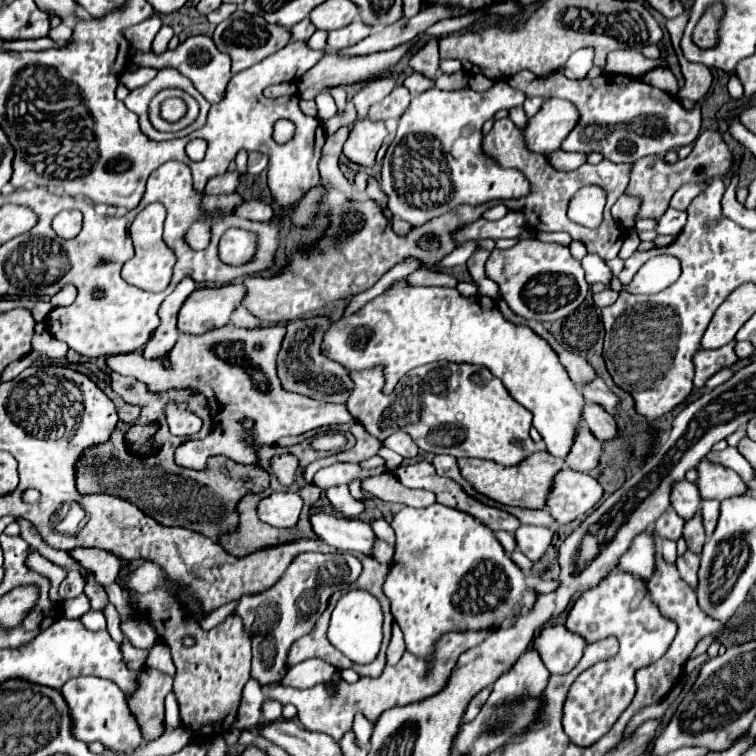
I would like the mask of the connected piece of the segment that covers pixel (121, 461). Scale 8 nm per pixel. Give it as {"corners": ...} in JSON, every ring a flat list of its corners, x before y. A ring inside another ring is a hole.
{"corners":[[111,374,111,388,129,404,141,406,141,414,133,424,153,424,157,422,159,428,155,436,149,440,153,452,135,452,131,444,125,440,127,430,131,424,119,422,117,430,113,432,111,440,91,448,85,452,85,456,77,464,77,490,81,494,93,494,93,492,109,492,115,496,121,496,133,504,137,504,145,514,153,516,161,524,169,526,181,526,195,530,203,536,209,536,211,540,219,540,221,534,235,532,239,526,239,512,237,504,247,494,259,494,269,488,269,472,255,464,239,464,225,456,211,456,207,460,207,470,193,472,189,468,177,468,173,454,179,444,185,442,185,438,173,436,169,432,167,420,165,420,165,406,169,402,183,402,187,404,187,410,197,414,203,420,201,430,195,436,207,436,213,426,209,420,209,408,205,408,205,398,201,394,191,392,165,392,165,396,153,396,147,392,145,384,139,380]]}

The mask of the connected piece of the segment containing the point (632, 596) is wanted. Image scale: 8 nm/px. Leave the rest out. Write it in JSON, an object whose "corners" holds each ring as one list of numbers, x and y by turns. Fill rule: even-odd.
{"corners":[[617,570,597,588,583,592,577,598,567,616,567,628,581,634,587,642,597,642,607,636,615,636,619,640,619,654,613,660,595,664,593,668,579,674,579,678,571,684,565,702,563,728,575,744,587,746,607,734,621,712,631,704,635,694,633,676,637,668,653,664,667,652,677,634,677,624,659,612,641,576]]}

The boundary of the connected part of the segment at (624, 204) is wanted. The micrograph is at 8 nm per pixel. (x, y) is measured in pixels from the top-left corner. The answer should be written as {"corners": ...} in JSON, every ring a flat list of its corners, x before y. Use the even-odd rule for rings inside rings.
{"corners":[[621,196,615,206,611,208,611,214,615,218,615,222,623,228,623,230,633,230,635,226,635,214,637,214,637,200,633,200,633,196]]}

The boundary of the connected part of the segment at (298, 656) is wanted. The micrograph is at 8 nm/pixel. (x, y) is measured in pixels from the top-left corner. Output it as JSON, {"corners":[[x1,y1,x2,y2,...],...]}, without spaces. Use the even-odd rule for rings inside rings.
{"corners":[[338,590,330,597,328,606,317,620,313,632,309,632,309,636,303,636,303,644,293,644,289,652,289,666,295,666,297,662,303,662,307,658,321,658,333,664,337,670,355,668,355,664,327,640,331,613,346,590]]}

